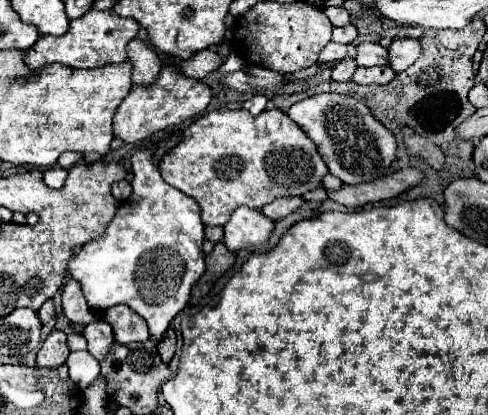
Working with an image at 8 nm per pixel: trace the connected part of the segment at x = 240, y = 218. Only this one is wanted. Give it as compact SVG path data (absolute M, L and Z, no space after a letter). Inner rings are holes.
M237 207L225 225L225 239L229 251L263 247L275 229L275 221L263 211L251 207Z

